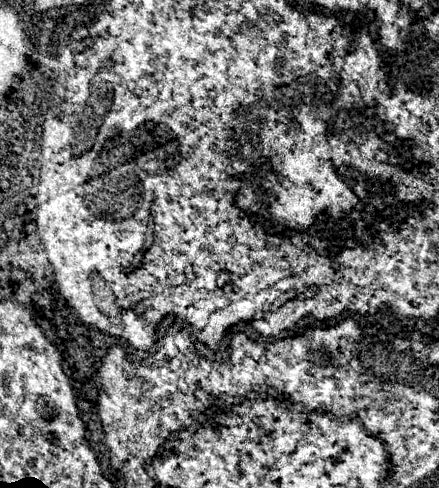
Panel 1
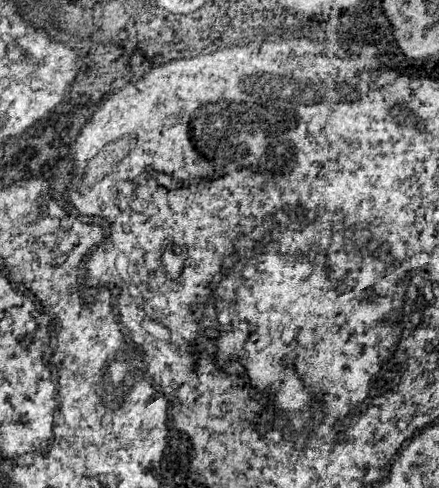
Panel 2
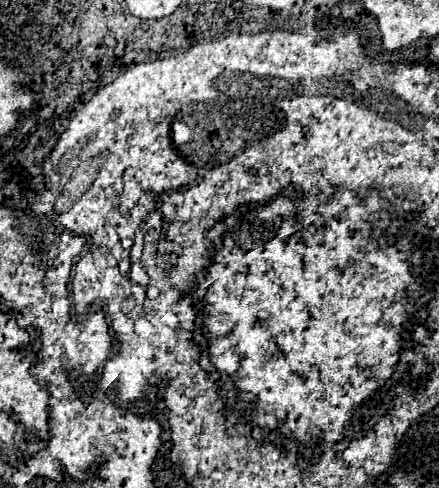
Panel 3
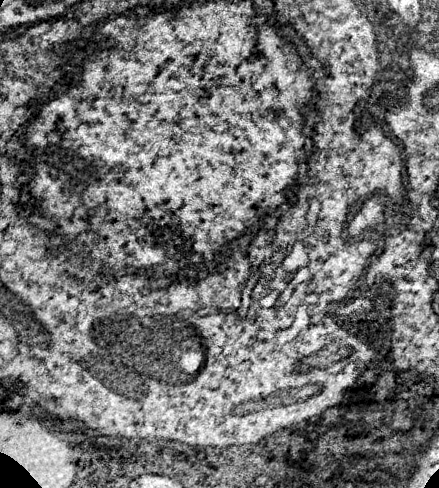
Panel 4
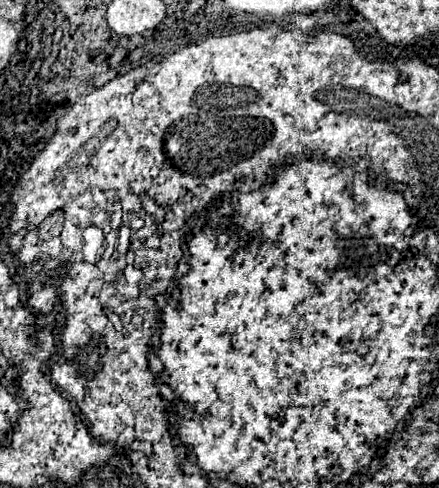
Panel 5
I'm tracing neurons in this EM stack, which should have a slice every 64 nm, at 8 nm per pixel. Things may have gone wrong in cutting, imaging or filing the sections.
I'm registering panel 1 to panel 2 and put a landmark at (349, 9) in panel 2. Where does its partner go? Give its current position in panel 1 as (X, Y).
(29, 38)

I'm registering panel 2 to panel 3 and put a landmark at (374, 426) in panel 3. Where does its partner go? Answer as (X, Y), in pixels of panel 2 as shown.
(373, 438)

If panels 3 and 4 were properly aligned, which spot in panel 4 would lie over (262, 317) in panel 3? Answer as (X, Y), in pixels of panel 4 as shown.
(227, 157)

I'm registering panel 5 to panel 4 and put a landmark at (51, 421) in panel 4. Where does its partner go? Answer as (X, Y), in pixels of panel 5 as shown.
(266, 24)

